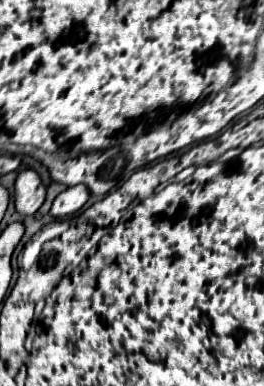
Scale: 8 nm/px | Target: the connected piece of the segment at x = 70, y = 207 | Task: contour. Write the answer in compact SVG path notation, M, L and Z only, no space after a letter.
M79 184L79 186L71 186L67 190L63 190L55 200L53 200L53 206L51 206L51 216L53 218L63 218L63 216L69 216L69 214L75 214L89 198L89 190Z

